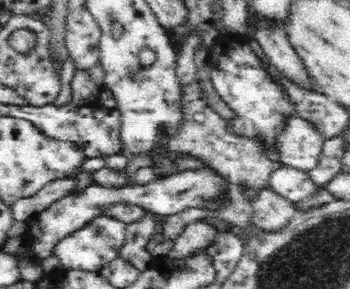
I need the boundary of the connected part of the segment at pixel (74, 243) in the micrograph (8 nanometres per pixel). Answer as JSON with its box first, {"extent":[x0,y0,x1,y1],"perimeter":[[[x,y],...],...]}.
{"extent":[52,214,128,273],"perimeter":[[[99,214],[93,217],[83,228],[72,232],[69,236],[62,238],[53,249],[52,255],[61,264],[62,271],[77,270],[91,273],[100,271],[109,262],[115,260],[119,250],[125,244],[128,223],[116,218]]]}

